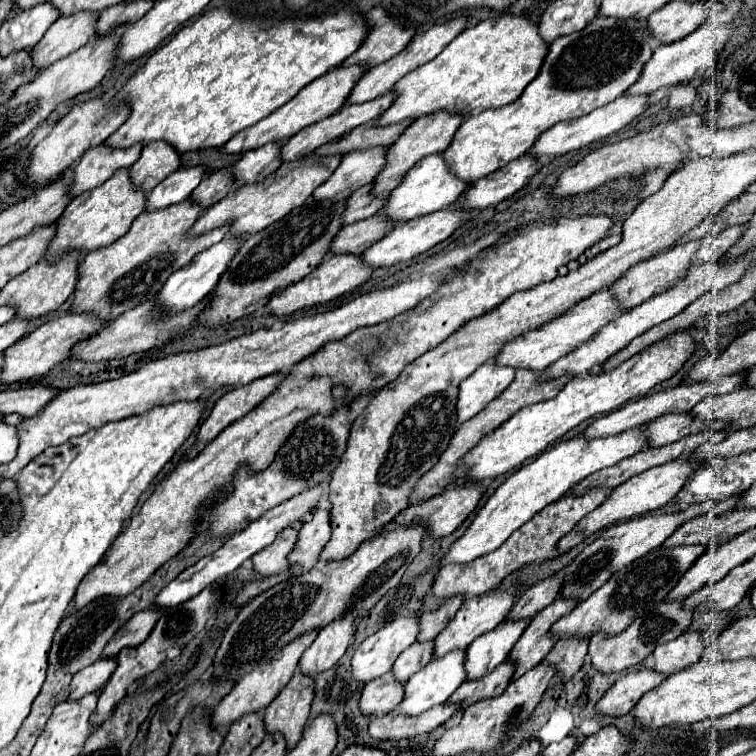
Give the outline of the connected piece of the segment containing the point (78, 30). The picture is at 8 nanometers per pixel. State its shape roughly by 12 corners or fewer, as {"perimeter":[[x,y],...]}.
{"perimeter":[[99,12],[61,16],[33,48],[47,68],[85,46]]}

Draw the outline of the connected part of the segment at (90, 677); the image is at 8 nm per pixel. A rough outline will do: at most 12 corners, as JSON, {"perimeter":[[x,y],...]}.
{"perimeter":[[97,660],[73,676],[69,698],[107,684],[115,660]]}

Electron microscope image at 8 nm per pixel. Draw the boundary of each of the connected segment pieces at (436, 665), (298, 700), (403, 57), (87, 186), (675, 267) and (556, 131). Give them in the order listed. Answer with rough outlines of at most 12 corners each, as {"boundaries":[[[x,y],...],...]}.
{"boundaries":[[[465,650],[433,658],[405,684],[399,712],[443,704],[467,678]],[[297,670],[265,710],[289,750],[301,738],[313,678]],[[467,16],[417,34],[391,60],[367,70],[347,102],[389,92],[405,74],[435,58]],[[143,144],[93,146],[75,166],[71,194],[101,186],[133,166]],[[699,240],[629,268],[609,290],[629,310],[687,272]],[[619,96],[579,120],[555,124],[531,156],[563,156],[601,140],[651,106]]]}

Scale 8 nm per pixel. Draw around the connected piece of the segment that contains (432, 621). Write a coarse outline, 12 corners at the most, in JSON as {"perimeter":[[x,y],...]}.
{"perimeter":[[463,594],[447,598],[437,610],[421,614],[419,642],[435,636],[463,604]]}

